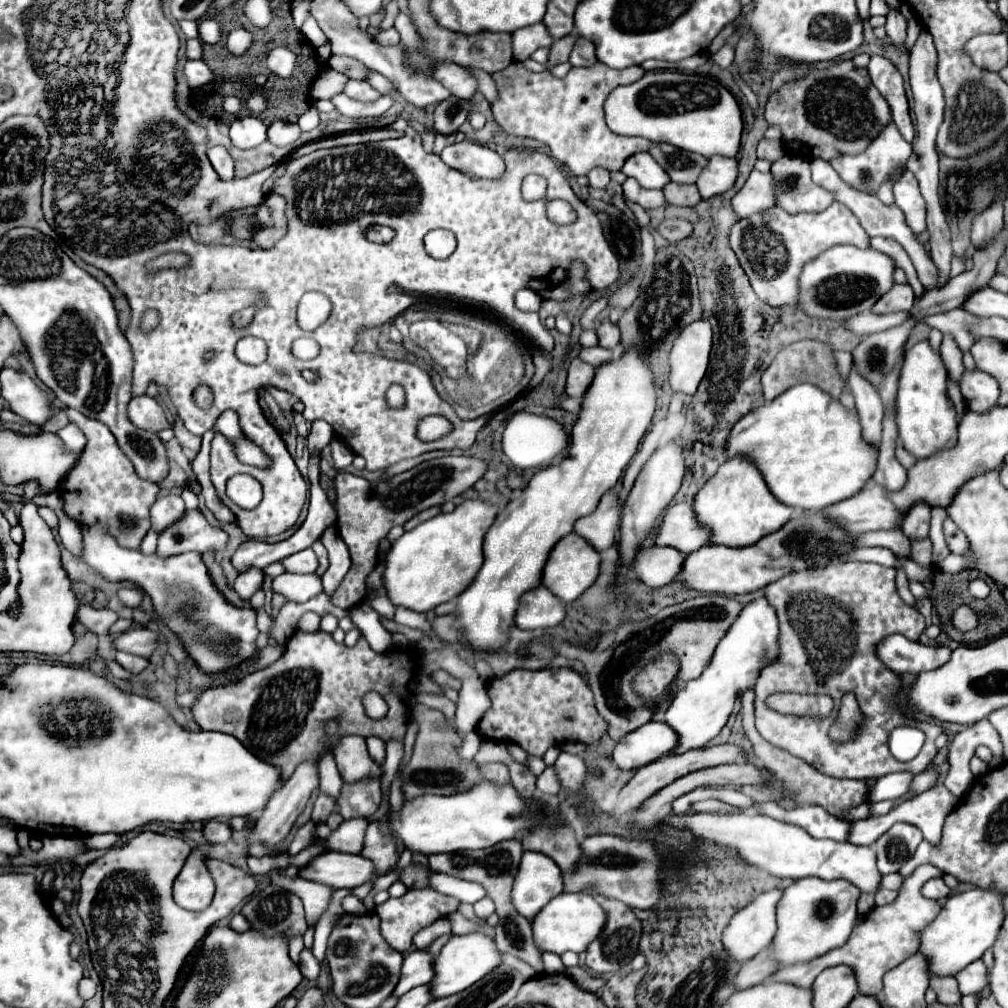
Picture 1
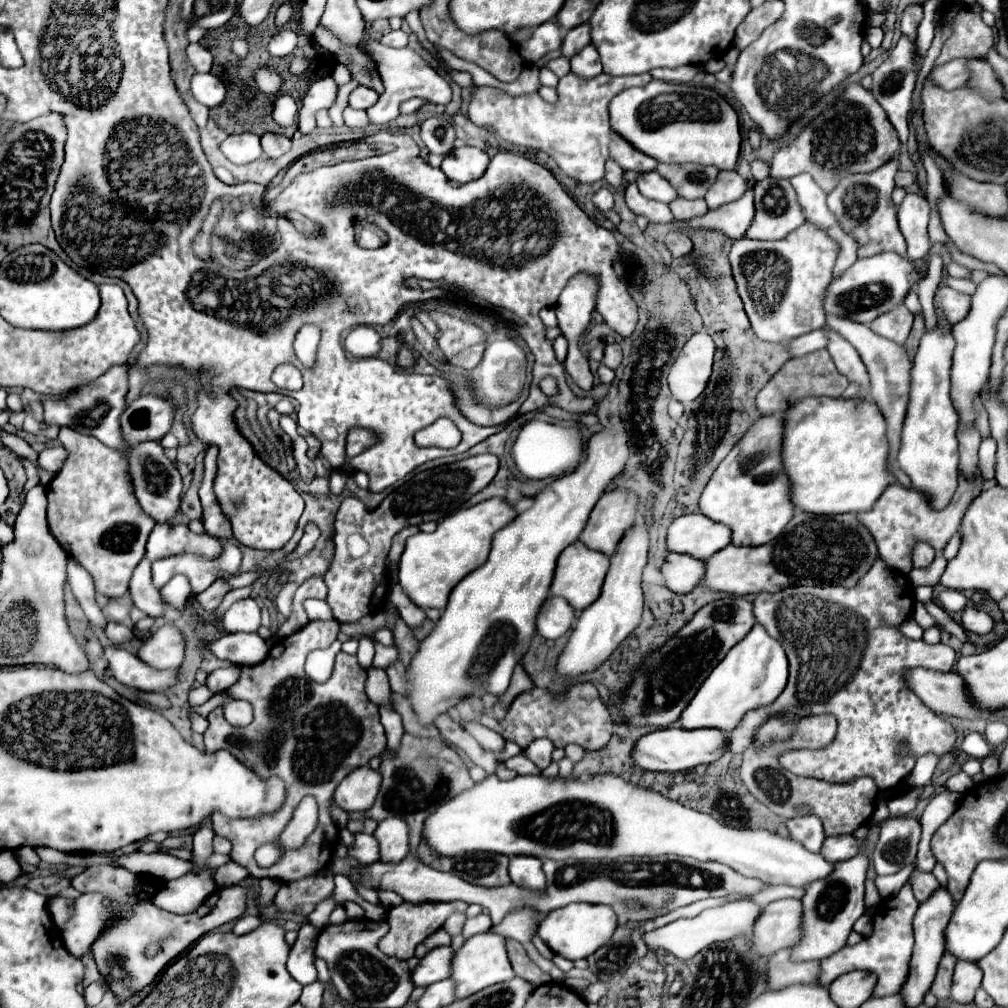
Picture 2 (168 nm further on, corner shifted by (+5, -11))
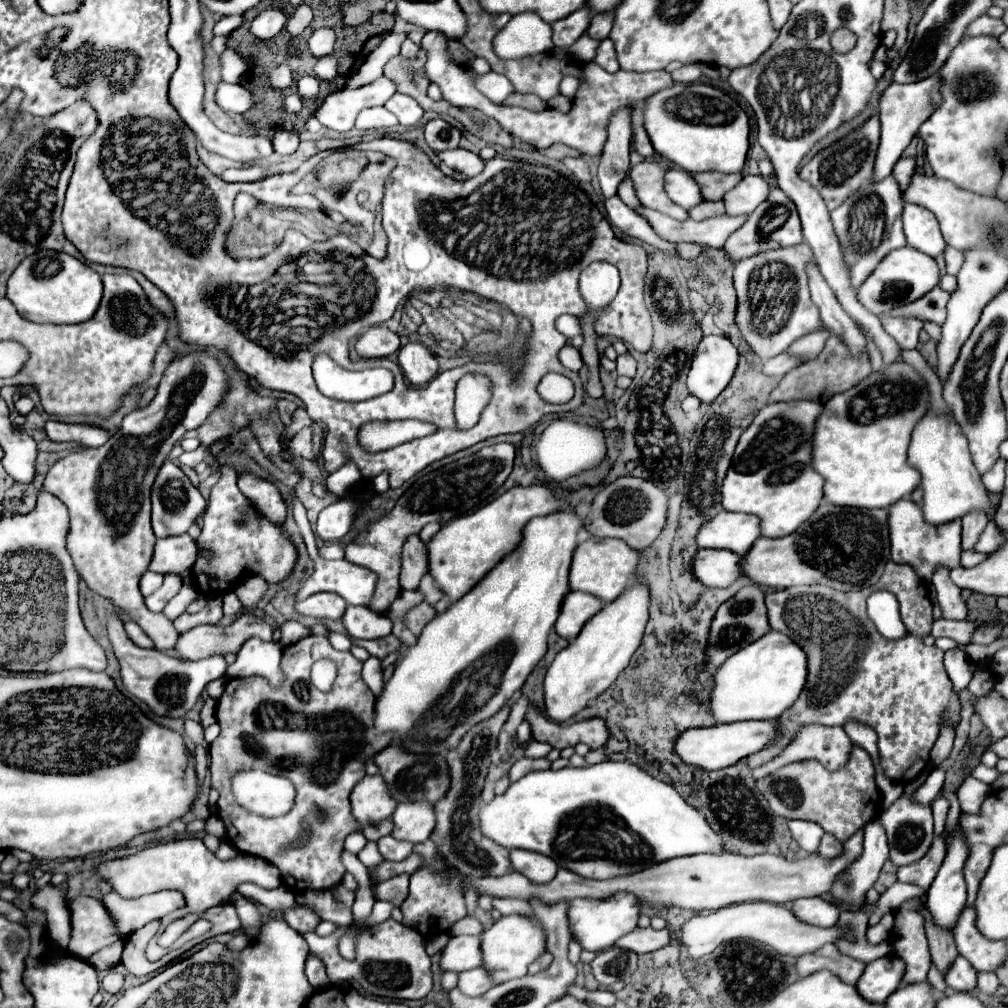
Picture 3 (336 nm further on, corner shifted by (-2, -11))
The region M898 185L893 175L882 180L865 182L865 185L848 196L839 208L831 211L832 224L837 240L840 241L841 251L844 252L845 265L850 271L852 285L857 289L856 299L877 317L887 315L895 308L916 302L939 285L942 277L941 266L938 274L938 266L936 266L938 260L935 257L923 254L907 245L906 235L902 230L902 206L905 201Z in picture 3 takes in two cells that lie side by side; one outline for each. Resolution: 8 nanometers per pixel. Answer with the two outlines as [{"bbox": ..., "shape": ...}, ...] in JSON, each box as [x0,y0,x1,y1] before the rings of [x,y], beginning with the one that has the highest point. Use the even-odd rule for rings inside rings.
[{"bbox":[831,175,907,289],"shape":[[[893,175],[882,180],[868,181],[856,192],[848,196],[839,208],[831,211],[831,219],[841,251],[844,252],[845,265],[850,271],[854,289],[868,279],[877,264],[892,250],[907,245],[902,230],[902,206],[905,201],[902,191]]]},{"bbox":[856,245,942,317],"shape":[[[908,245],[892,250],[877,264],[868,279],[861,284],[861,288],[857,289],[856,299],[859,304],[863,304],[864,308],[877,317],[887,315],[895,308],[916,302],[939,285],[942,272],[940,266],[938,274],[936,262],[938,260],[935,257],[923,254]]]}]

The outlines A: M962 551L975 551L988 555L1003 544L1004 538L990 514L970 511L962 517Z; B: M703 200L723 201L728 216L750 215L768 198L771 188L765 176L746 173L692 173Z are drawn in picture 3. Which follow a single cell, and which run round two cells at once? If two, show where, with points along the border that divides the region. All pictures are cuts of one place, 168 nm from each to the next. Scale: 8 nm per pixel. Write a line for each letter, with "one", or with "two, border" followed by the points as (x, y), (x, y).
A: two, border (991, 519), (980, 532), (972, 547), (973, 550)
B: two, border (744, 173), (733, 187), (721, 200)

